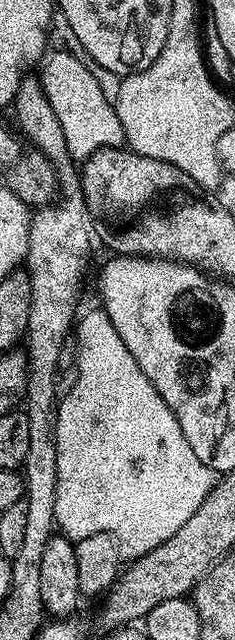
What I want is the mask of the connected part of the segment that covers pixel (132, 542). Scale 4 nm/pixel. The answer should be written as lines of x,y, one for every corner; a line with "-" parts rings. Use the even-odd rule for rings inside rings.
96,308
92,314
87,314
83,318
83,327
79,330
79,375
75,378
75,387
72,388
71,394
65,395
64,398
62,395
57,406
57,414
60,419
63,417
63,422
59,420
54,423
56,444
54,525
58,529
60,526
63,529
60,531
66,537
78,540
94,534
111,534
119,541
120,555
127,557
128,554
128,559
134,560
143,554
148,554
153,548
157,548
157,544
169,540
169,536
173,536
173,532
177,532
177,528
181,528
181,524
185,524
185,520
189,520
189,516
193,516
193,512
197,512
197,508
201,508
209,489
209,482
199,478
205,474
205,467
197,460
193,448
189,448
189,440
185,440
185,432
181,432
181,424
177,424
177,420
171,414
169,404
165,404
165,400
161,400
157,388
153,388
153,384
149,384
145,372
141,372
137,360
133,360
133,356
123,343
117,328
102,309

